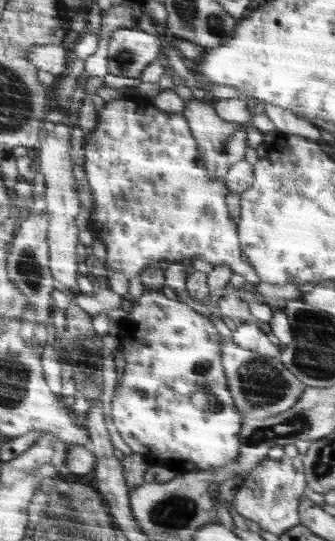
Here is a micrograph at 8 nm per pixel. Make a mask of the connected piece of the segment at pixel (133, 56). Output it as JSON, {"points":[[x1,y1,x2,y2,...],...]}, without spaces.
{"points":[[138,27,121,28,110,41,110,74,139,79,143,70,162,52,157,36]]}

